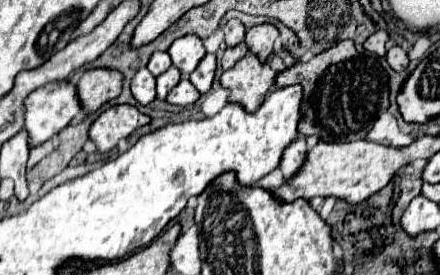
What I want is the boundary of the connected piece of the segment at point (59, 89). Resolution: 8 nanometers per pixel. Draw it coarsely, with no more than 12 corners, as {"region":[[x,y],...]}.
{"region":[[65,79],[27,97],[31,147],[57,135],[83,109]]}

